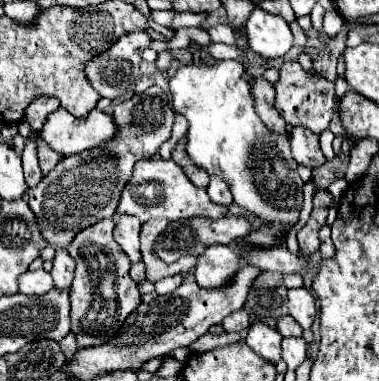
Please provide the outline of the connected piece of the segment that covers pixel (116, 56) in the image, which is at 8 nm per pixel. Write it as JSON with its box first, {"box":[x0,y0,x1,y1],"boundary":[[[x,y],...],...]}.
{"box":[86,31,150,99],"boundary":[[[136,31],[136,33],[128,33],[124,37],[118,39],[118,43],[114,43],[106,53],[98,55],[96,59],[92,59],[90,63],[86,63],[86,77],[88,81],[92,83],[92,87],[102,95],[102,97],[108,97],[108,99],[116,99],[116,97],[122,97],[122,95],[132,95],[134,91],[134,83],[136,83],[136,77],[138,77],[138,69],[140,69],[140,63],[142,63],[142,51],[146,47],[150,47],[150,35],[144,33],[144,31]]]}

